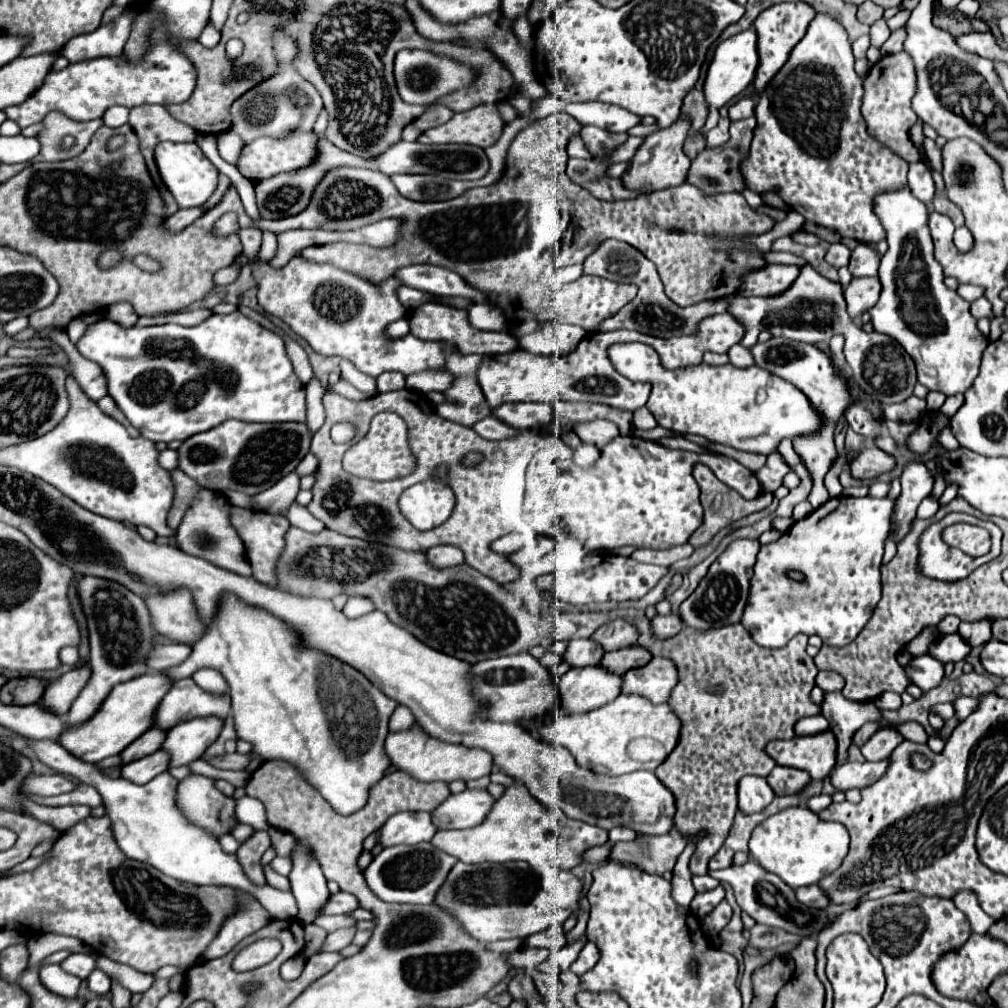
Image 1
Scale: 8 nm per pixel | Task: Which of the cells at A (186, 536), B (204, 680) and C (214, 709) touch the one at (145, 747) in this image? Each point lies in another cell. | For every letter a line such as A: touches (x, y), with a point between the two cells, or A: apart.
A: apart
B: apart
C: touches (159, 728)

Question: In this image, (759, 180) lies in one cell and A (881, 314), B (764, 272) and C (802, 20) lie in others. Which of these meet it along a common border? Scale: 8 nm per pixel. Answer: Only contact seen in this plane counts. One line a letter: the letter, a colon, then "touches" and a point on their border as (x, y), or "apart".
A: touches (877, 213)
B: apart
C: touches (788, 56)

